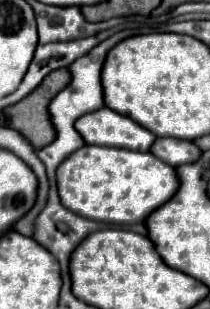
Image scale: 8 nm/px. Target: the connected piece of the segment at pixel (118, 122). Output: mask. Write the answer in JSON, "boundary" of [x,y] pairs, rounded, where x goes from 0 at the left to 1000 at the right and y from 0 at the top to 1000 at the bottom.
{"boundary":[[[514,346],[390,372],[352,411],[419,469],[533,469],[638,489],[705,489],[724,450],[743,450],[743,437],[705,430],[648,392]]]}

